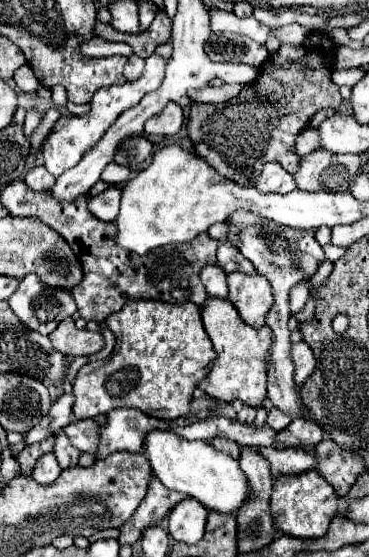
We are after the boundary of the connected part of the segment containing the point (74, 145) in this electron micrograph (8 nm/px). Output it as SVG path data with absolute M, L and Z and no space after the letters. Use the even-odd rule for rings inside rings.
M153 53L151 57L145 59L144 72L137 81L133 83L125 83L125 85L113 85L113 87L101 87L95 97L91 99L91 113L83 115L83 117L59 117L57 125L53 125L49 139L43 143L41 155L45 159L45 169L59 177L63 171L75 167L75 163L79 163L79 159L83 157L83 151L87 151L87 147L93 147L103 131L107 131L107 127L111 127L111 123L115 123L115 119L119 117L119 111L125 111L127 107L133 107L135 103L139 103L139 99L143 95L147 95L149 91L155 91L165 75L165 59L157 53Z

